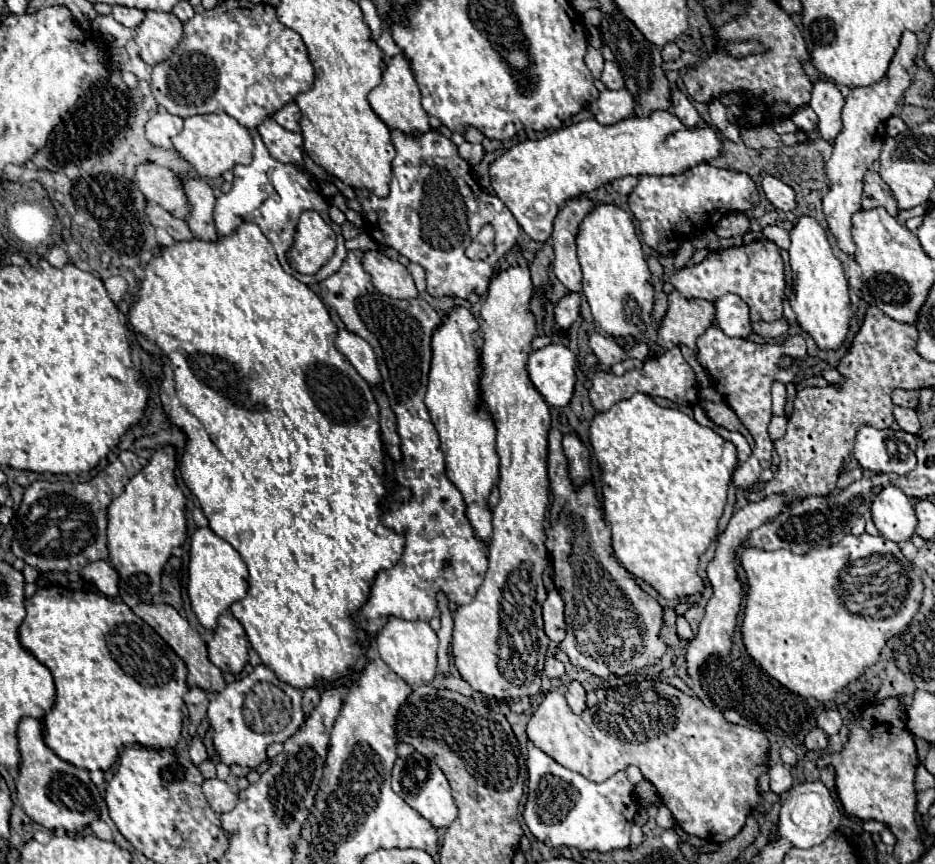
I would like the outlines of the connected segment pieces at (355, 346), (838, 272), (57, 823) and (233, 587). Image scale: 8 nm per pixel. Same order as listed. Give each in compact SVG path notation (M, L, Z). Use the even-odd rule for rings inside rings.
M340 329L338 337L336 337L336 349L354 365L354 369L374 387L374 389L382 389L382 377L376 365L376 355L372 351L372 347L362 341L362 337Z
M800 217L790 231L790 239L792 245L788 253L794 271L794 291L790 297L790 305L796 313L796 321L820 349L836 351L844 343L852 319L848 279L844 277L842 263L834 257L832 247L826 239L826 231L812 217Z
M24 717L18 725L18 741L20 741L20 755L22 755L22 765L18 769L18 779L16 779L16 791L18 791L18 801L26 815L40 823L46 829L66 829L68 833L80 833L84 831L92 821L98 819L100 809L98 803L102 803L98 787L92 783L90 773L86 769L78 769L66 761L62 761L46 743L42 737L42 723L32 717Z
M196 529L190 543L190 581L188 595L192 601L192 611L196 613L200 625L214 631L218 627L218 617L230 609L234 601L246 597L248 591L248 569L238 551L220 539L212 529Z

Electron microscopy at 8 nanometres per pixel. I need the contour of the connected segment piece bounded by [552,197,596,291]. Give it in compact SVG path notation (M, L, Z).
M580 197L580 199L568 199L556 219L554 219L554 233L552 233L552 247L554 247L554 273L556 277L568 287L580 291L580 279L582 269L576 255L576 235L578 225L582 219L596 207L594 201Z

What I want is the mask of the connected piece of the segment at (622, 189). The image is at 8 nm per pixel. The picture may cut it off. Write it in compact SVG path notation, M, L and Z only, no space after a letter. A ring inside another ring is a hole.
M622 177L622 179L614 181L614 183L612 183L612 187L614 187L618 193L628 195L628 193L636 187L636 183L638 183L638 179L636 179L636 177Z

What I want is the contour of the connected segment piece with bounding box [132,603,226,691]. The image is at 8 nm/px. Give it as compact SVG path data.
M138 603L136 607L132 607L132 611L160 635L178 653L178 657L184 659L184 663L188 667L188 685L190 687L202 687L204 691L222 691L226 687L222 671L214 663L210 663L210 659L208 659L206 645L200 639L198 631L192 629L190 623L184 617L180 617L180 613L172 605L166 605L166 603L158 603L158 605Z

